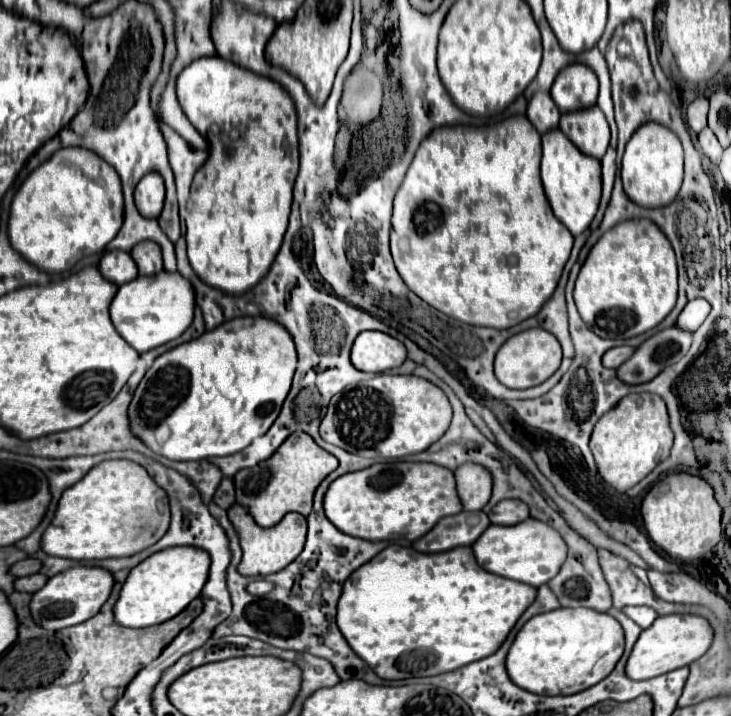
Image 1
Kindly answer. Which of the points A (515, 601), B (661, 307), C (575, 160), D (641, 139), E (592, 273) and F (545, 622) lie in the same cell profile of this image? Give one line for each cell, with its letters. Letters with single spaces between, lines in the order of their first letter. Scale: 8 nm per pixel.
A
B E
C
D
F

